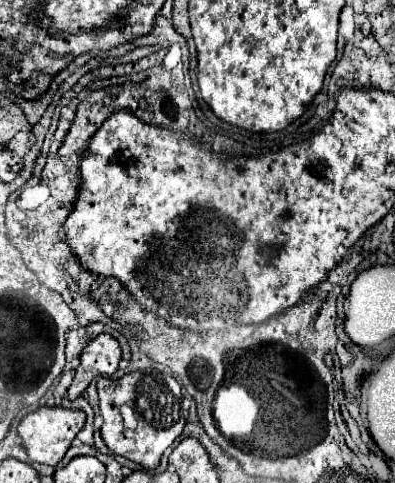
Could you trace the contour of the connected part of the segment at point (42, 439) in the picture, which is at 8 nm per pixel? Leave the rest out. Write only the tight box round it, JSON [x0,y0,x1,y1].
[18,407,86,465]

